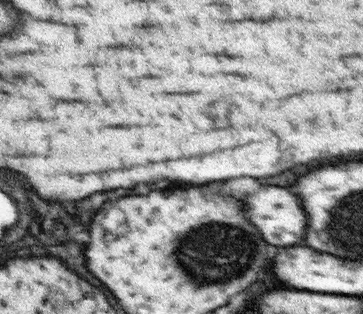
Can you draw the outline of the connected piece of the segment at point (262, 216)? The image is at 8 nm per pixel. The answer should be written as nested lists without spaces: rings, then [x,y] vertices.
[[[261,186],[259,192],[245,196],[245,204],[249,204],[249,220],[261,228],[261,236],[269,240],[273,246],[293,246],[293,244],[303,244],[305,228],[307,228],[307,214],[303,212],[301,200],[297,194],[277,188],[277,186]]]

